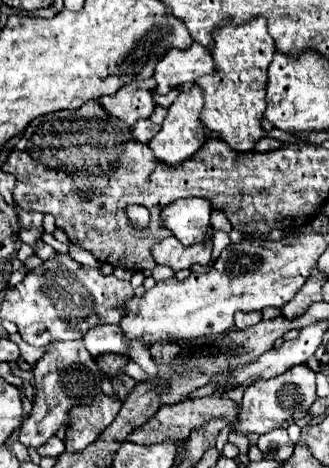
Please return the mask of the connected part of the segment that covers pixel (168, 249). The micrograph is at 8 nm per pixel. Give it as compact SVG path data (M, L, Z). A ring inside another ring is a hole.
M174 236L164 238L160 244L152 246L152 258L156 264L170 266L174 272L178 270L190 270L194 264L210 264L210 250L213 248L213 242L206 244L196 244L190 248L184 248L182 242Z

